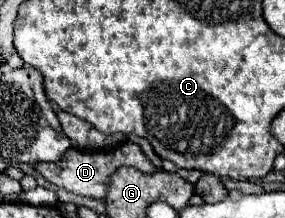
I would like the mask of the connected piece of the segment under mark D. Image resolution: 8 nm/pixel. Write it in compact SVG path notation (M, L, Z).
M125 142L123 146L109 150L109 152L83 152L69 148L59 162L39 162L35 168L41 172L45 180L49 180L55 186L61 186L73 194L79 196L89 196L89 198L105 198L107 196L107 186L111 176L121 168L121 166L133 166L141 172L155 172L157 168L153 162L143 154L141 146L135 142Z

